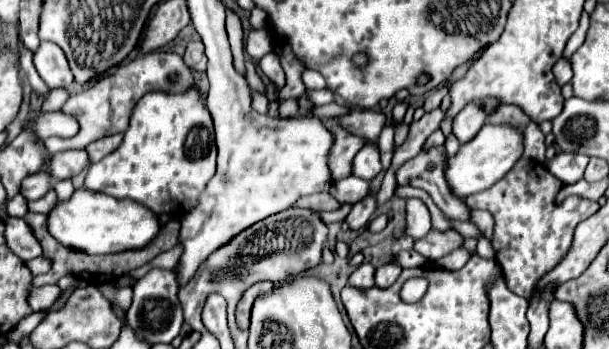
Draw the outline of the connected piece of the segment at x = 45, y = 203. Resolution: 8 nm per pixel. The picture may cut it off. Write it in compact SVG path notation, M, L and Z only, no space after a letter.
M50 191L48 197L42 197L42 199L36 201L28 201L28 209L34 211L34 213L48 213L52 211L52 207L56 207L58 203L58 197Z

